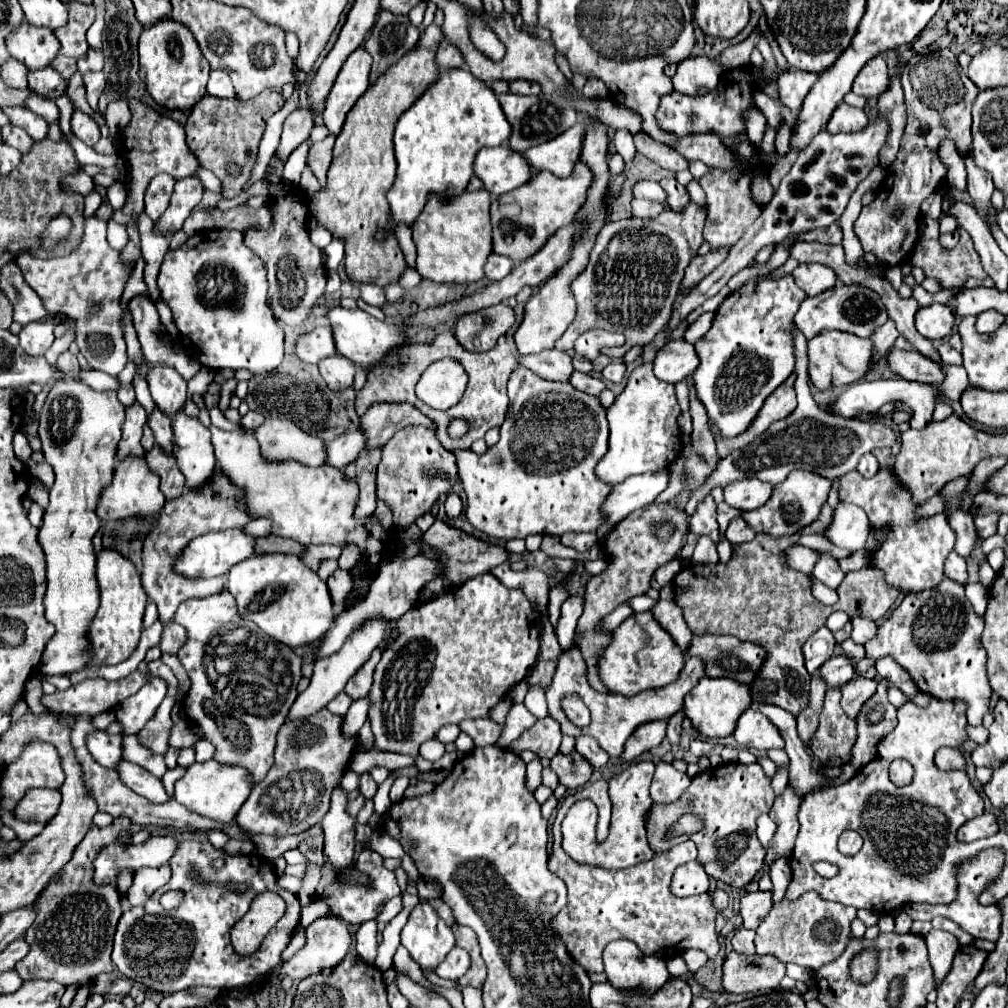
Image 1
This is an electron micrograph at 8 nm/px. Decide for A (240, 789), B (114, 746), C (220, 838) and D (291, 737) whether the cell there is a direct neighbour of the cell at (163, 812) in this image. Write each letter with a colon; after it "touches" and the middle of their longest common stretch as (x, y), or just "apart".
A: touches (199, 813)
B: touches (92, 755)
C: touches (216, 830)
D: touches (244, 829)

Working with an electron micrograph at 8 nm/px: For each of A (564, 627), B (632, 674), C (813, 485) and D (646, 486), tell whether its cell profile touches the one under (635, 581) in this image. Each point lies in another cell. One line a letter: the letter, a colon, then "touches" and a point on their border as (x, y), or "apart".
A: touches (578, 620)
B: touches (599, 664)
C: apart
D: touches (632, 512)

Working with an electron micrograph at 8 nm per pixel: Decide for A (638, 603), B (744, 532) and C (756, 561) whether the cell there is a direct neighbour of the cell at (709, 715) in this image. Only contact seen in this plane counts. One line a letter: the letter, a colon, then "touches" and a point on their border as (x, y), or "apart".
A: apart
B: apart
C: touches (751, 694)

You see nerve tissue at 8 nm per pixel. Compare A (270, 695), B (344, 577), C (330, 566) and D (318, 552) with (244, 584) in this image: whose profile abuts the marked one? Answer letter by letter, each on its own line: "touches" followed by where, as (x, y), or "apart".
A: touches (254, 622)
B: touches (328, 589)
C: touches (320, 577)
D: touches (308, 566)

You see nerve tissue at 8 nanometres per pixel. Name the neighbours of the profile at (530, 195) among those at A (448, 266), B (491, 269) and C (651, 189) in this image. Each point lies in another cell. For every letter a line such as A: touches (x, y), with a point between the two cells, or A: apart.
A: touches (491, 225)
B: touches (505, 256)
C: apart

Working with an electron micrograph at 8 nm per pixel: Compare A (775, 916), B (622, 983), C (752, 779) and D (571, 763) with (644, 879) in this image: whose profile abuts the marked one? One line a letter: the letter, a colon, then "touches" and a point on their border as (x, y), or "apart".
A: apart
B: touches (633, 944)
C: touches (696, 849)
D: touches (582, 786)

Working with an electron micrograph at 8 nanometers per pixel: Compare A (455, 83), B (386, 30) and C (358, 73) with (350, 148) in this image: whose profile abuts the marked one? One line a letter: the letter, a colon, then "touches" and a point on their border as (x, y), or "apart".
A: touches (393, 147)
B: touches (395, 61)
C: touches (351, 109)

